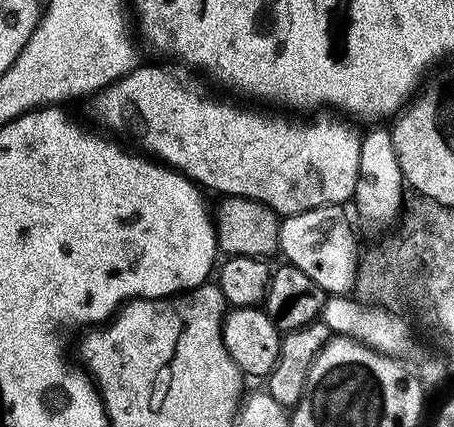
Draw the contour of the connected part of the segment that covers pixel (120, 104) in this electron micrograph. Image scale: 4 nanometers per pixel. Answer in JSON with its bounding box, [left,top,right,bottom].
[94,65,361,216]

